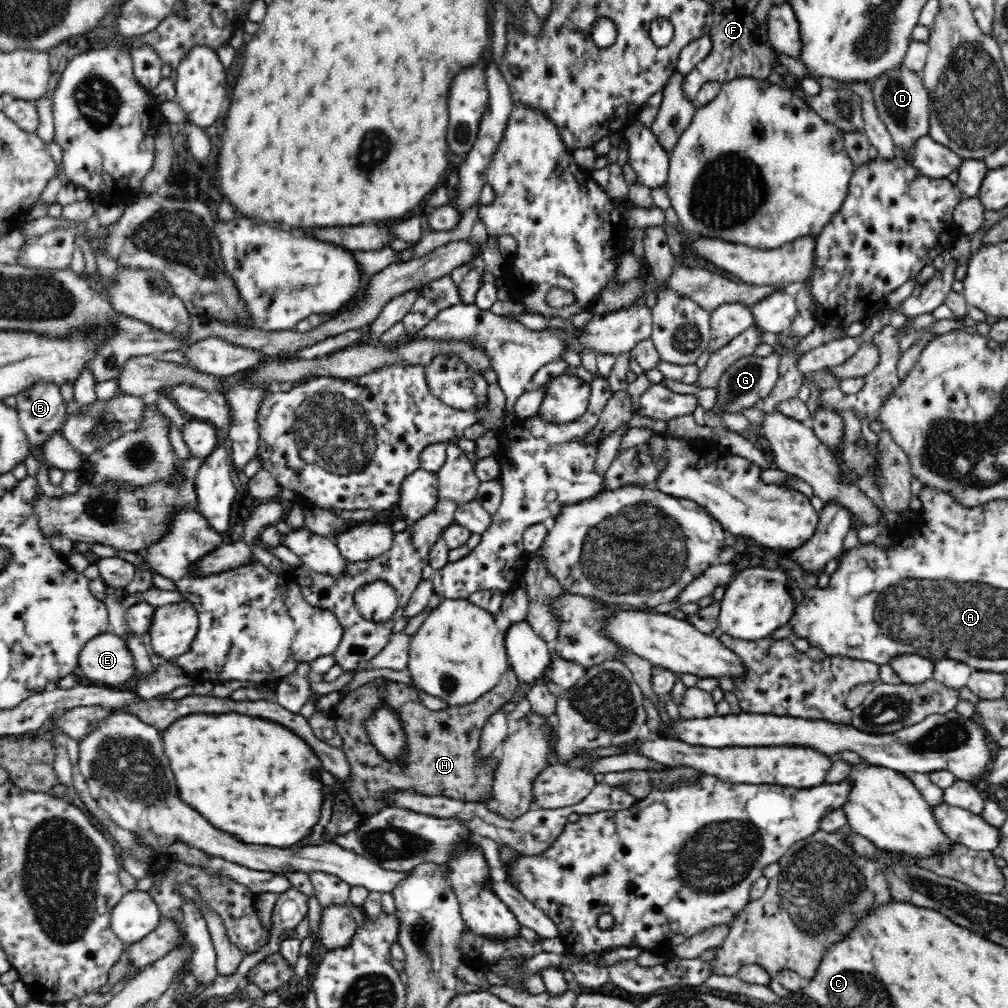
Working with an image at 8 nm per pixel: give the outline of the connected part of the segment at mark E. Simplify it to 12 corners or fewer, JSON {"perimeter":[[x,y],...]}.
{"perimeter":[[97,634],[78,652],[77,673],[115,687],[136,675],[124,641]]}

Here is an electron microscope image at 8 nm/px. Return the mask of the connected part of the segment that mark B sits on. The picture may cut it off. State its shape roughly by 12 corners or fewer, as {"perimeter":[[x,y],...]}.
{"perimeter":[[55,384],[19,392],[16,412],[32,448],[64,424]]}

